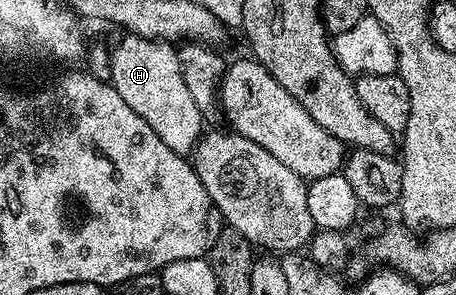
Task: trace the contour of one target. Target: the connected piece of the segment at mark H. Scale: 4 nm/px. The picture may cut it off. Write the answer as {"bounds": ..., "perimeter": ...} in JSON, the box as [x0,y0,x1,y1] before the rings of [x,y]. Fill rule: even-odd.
{"bounds":[107,35,203,155],"perimeter":[[[125,35],[125,38],[111,49],[107,66],[111,84],[119,95],[123,95],[123,103],[135,111],[149,124],[151,131],[171,147],[171,151],[182,155],[194,152],[195,146],[202,136],[201,117],[203,111],[191,99],[191,91],[187,91],[187,83],[183,83],[183,71],[172,44],[164,40],[149,41],[145,37]]]}

